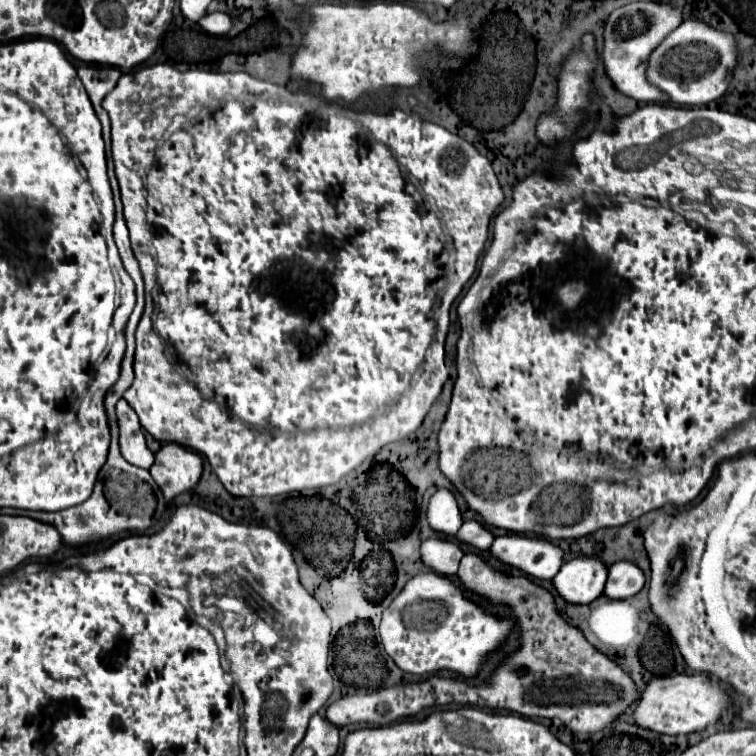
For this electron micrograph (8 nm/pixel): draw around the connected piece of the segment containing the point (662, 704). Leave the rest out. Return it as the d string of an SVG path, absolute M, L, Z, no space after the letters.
M702 674L654 676L648 680L634 708L634 724L660 734L690 734L716 722L728 708L728 696Z

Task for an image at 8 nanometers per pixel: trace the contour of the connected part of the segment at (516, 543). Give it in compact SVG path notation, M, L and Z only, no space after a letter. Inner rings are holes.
M500 536L490 546L490 556L536 580L552 580L562 566L562 550L530 536Z

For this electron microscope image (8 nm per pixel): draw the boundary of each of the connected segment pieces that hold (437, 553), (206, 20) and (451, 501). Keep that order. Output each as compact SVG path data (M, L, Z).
M428 538L420 546L422 564L446 578L456 574L462 556L464 554L456 542L448 542L448 540L440 540L440 538Z
M212 12L198 20L198 26L208 34L226 34L232 28L232 20L224 12Z
M440 488L430 498L426 520L434 532L442 532L446 536L454 536L458 532L458 528L462 526L462 518L460 518L458 502L450 490Z

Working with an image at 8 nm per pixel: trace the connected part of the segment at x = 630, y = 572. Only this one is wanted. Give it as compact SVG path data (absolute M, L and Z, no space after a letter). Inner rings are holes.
M614 562L608 568L608 580L604 586L604 596L612 600L624 600L638 594L644 586L646 578L642 570L632 562Z

